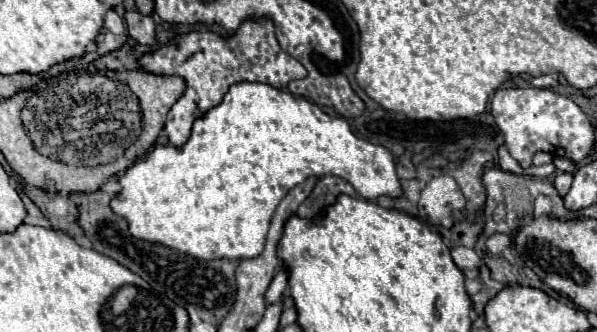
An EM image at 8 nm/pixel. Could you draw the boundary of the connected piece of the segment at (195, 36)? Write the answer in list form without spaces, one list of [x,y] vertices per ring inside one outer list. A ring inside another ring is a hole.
[[[246,19],[236,35],[228,39],[212,31],[190,31],[188,35],[180,35],[176,37],[176,41],[160,47],[156,53],[144,55],[140,65],[142,69],[156,75],[182,75],[186,79],[186,91],[170,109],[164,125],[170,145],[176,149],[180,149],[188,141],[192,123],[196,119],[202,119],[212,107],[220,105],[230,85],[250,81],[268,83],[276,89],[286,89],[292,79],[304,79],[308,73],[300,61],[280,49],[272,21],[256,23],[250,19]]]

